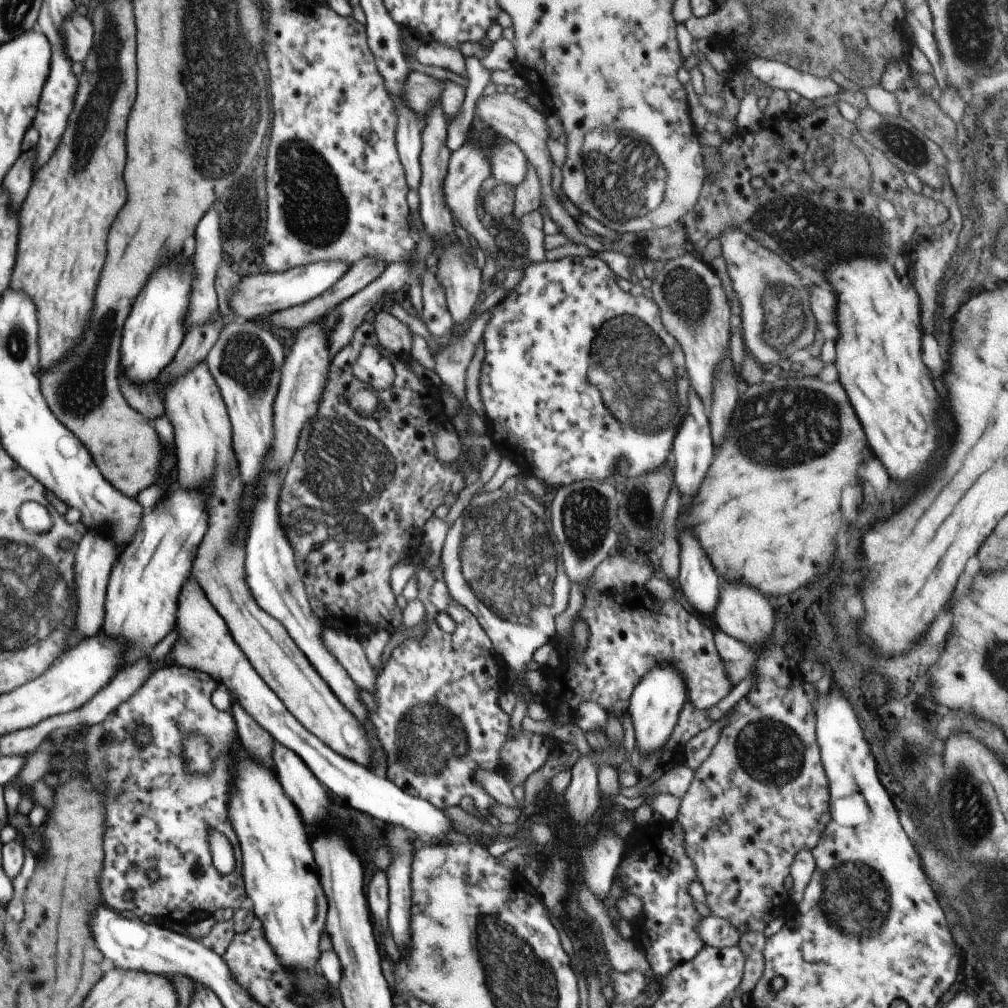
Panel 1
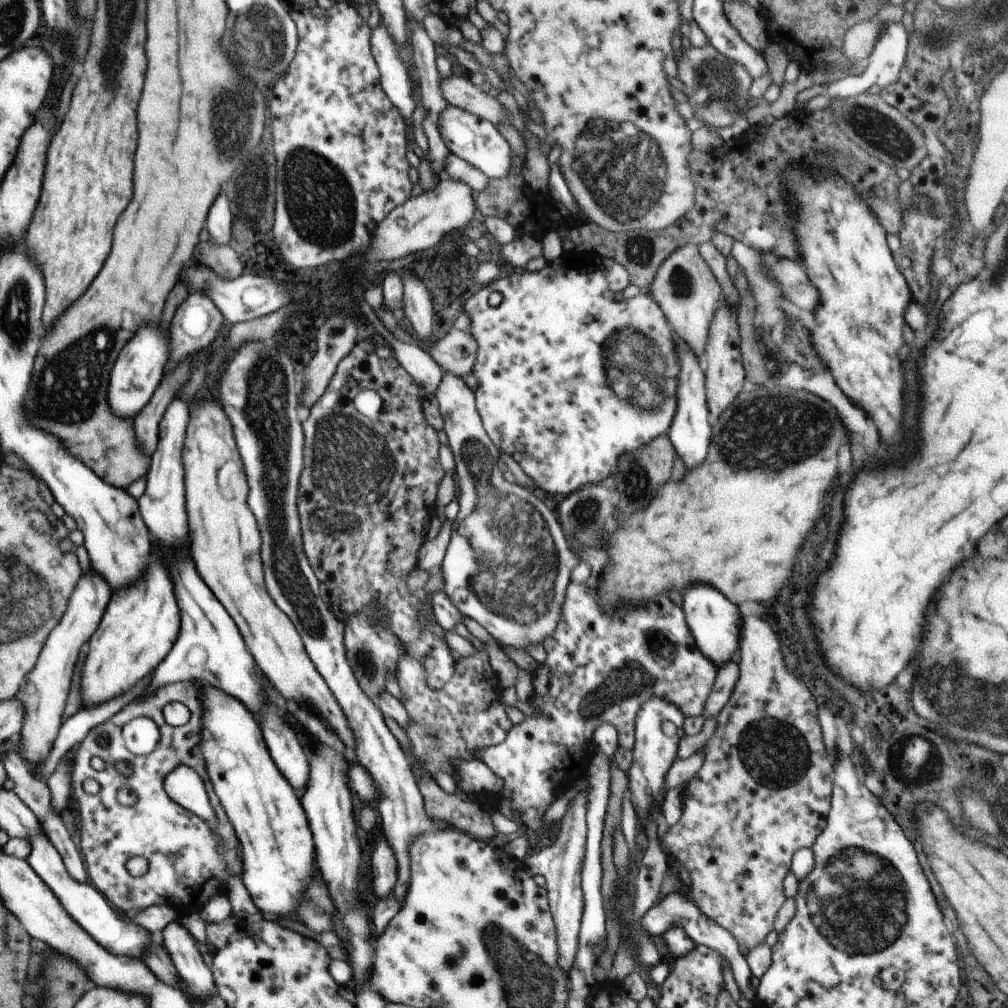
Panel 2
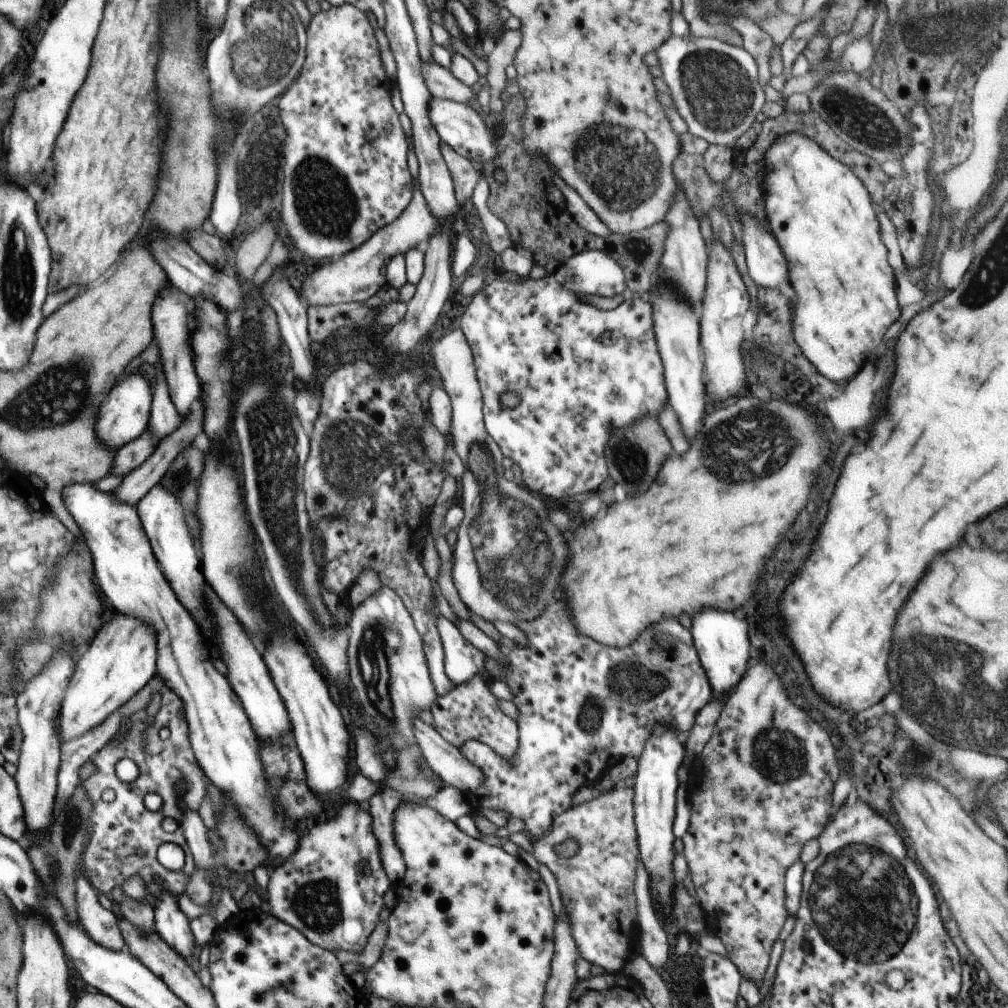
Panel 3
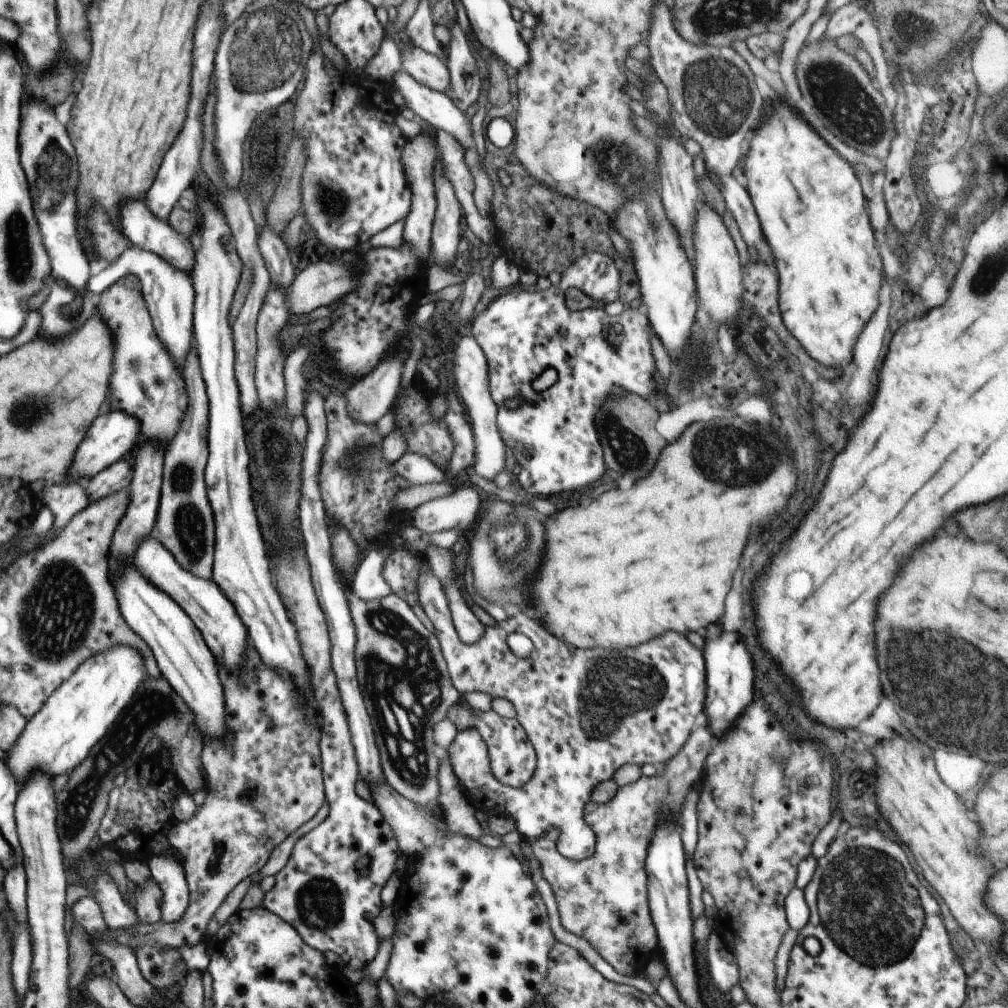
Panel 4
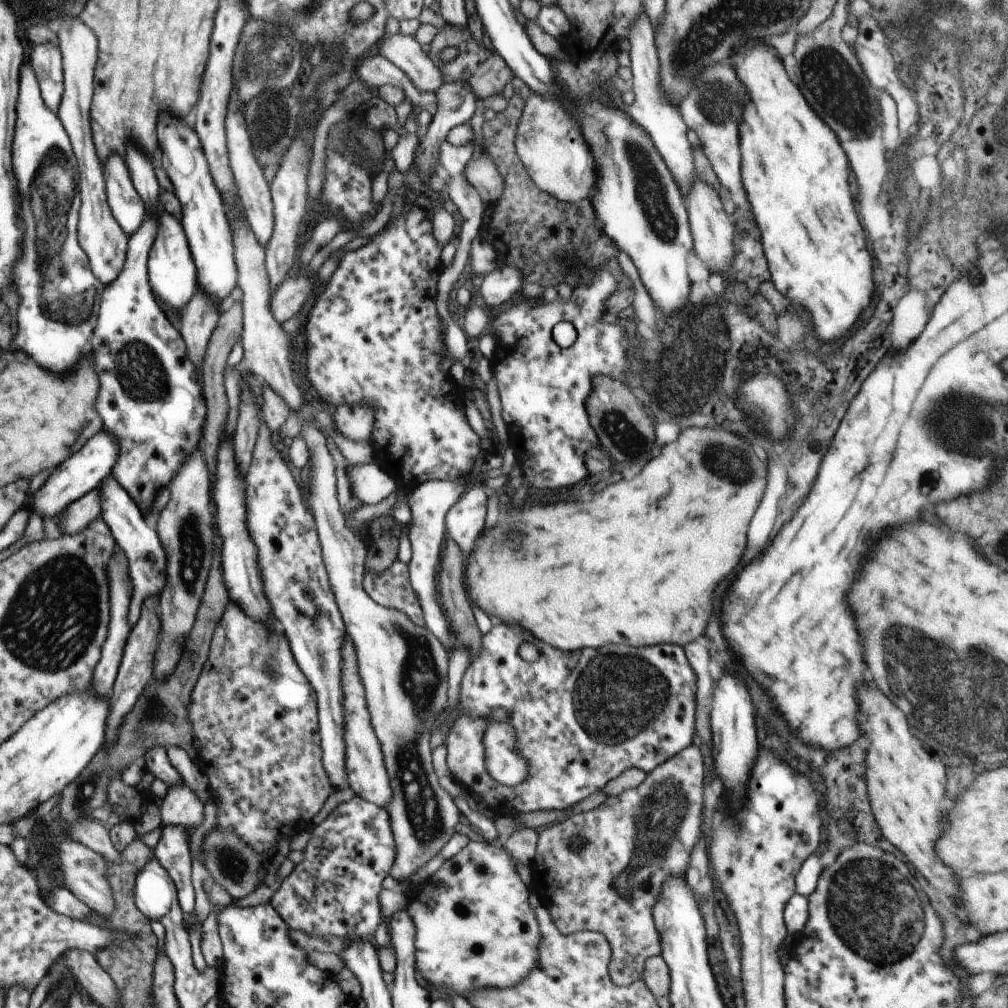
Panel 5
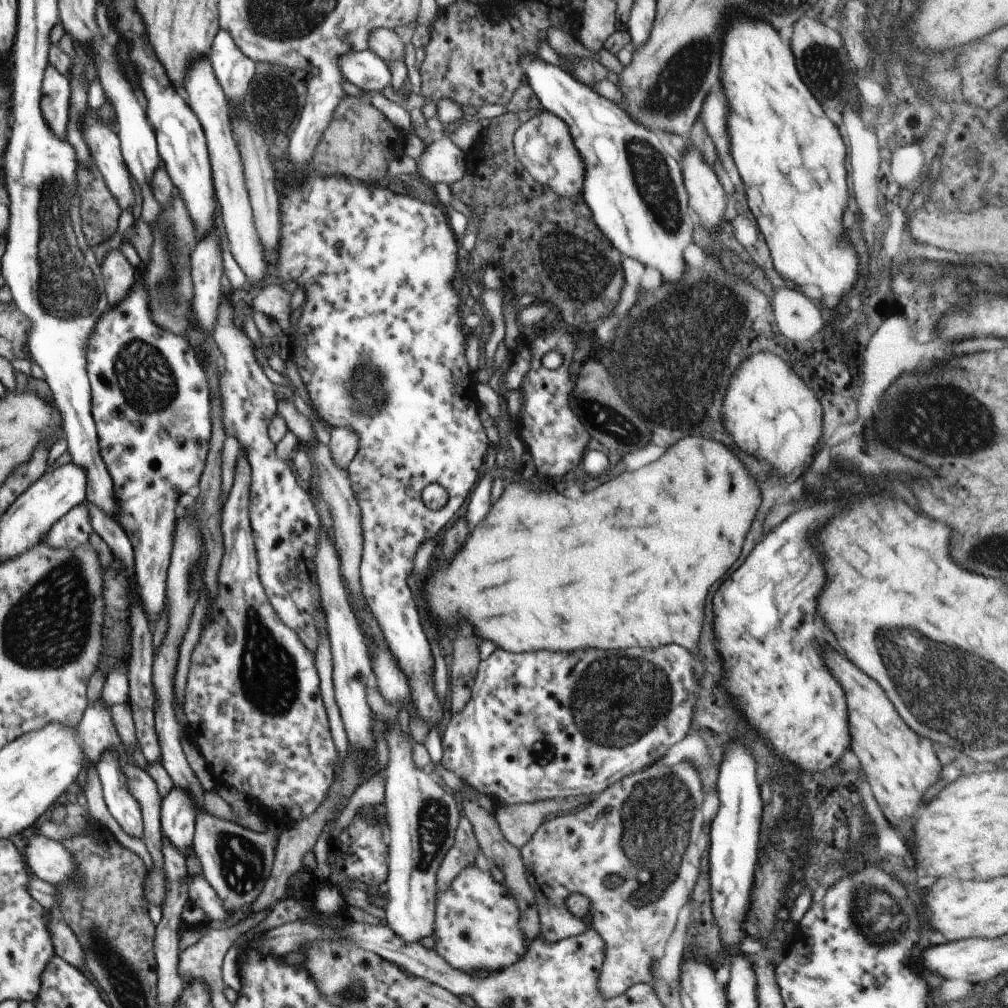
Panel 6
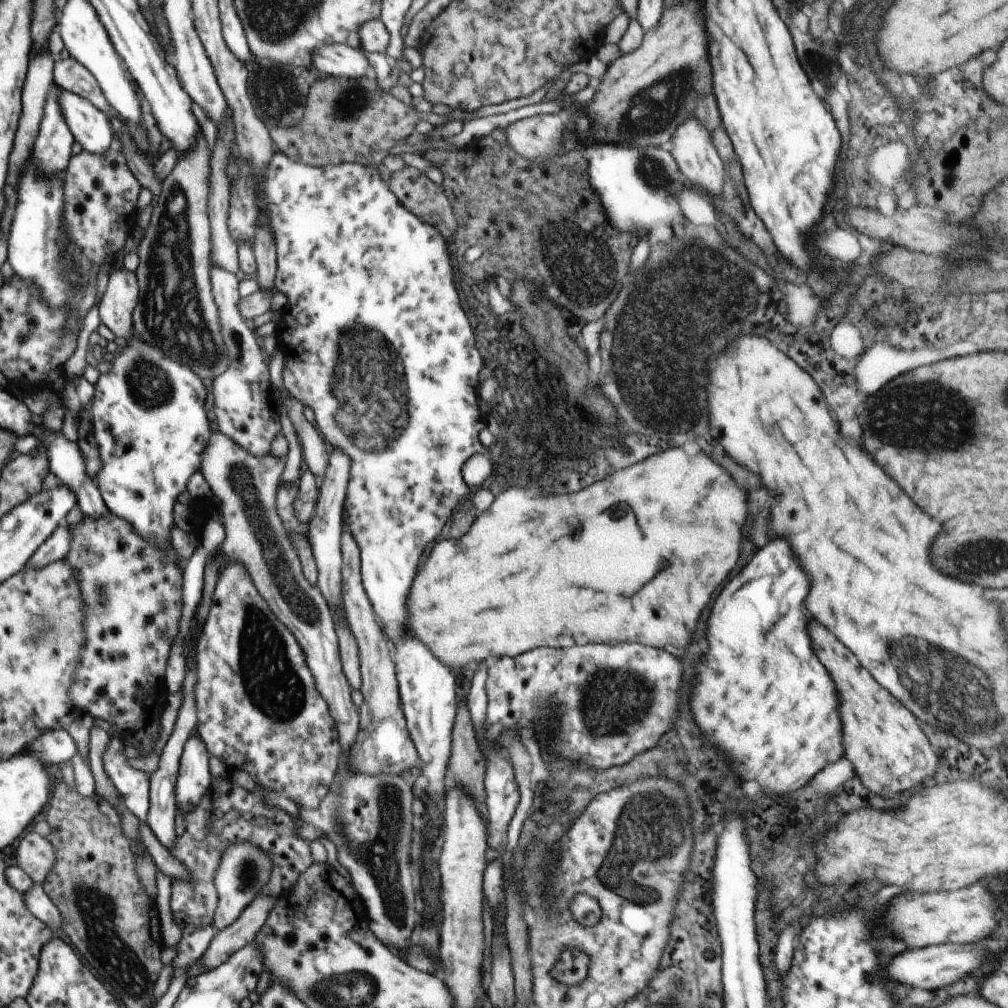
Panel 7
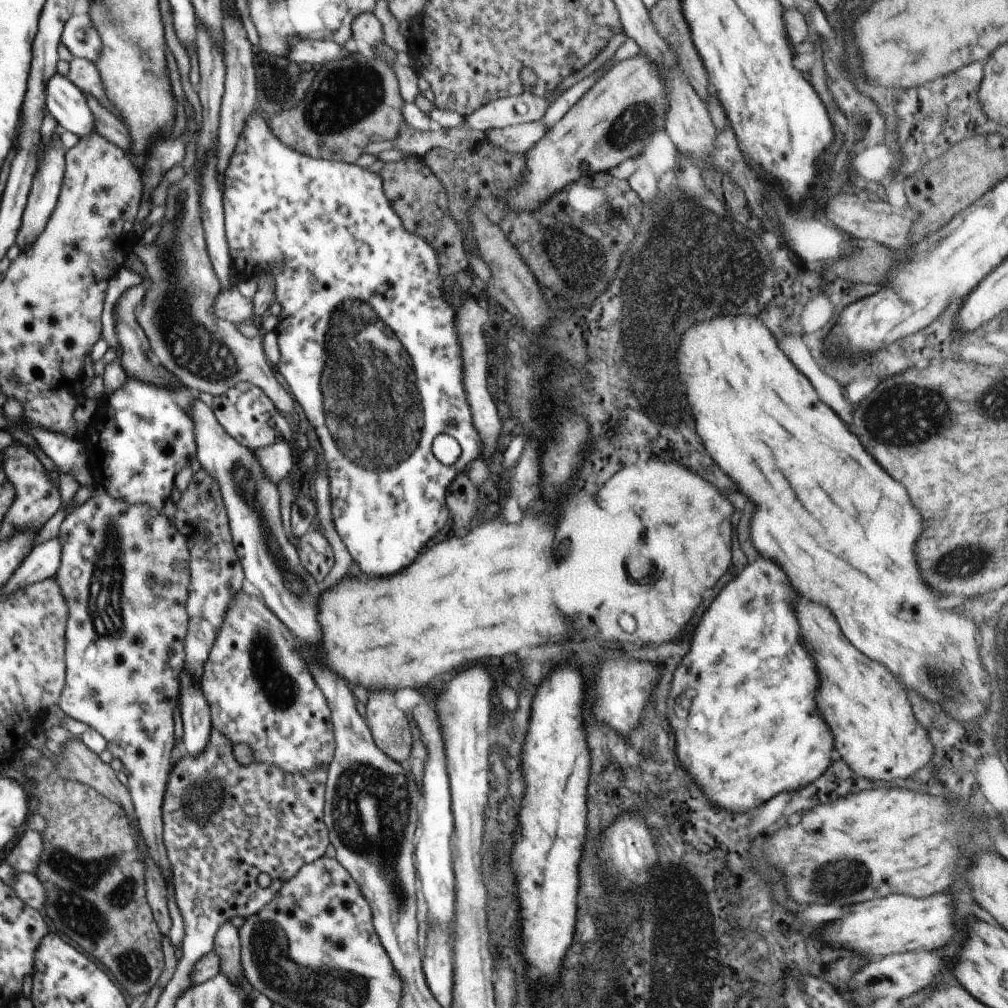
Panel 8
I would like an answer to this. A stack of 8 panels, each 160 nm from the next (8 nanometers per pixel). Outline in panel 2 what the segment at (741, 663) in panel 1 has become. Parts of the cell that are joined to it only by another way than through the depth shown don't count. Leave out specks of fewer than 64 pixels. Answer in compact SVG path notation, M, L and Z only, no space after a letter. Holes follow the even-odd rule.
M732 659L726 664L720 665L715 683L703 708L702 716L705 720L707 718L716 718L726 702L730 700L730 695L734 690L738 676L739 663L737 659Z

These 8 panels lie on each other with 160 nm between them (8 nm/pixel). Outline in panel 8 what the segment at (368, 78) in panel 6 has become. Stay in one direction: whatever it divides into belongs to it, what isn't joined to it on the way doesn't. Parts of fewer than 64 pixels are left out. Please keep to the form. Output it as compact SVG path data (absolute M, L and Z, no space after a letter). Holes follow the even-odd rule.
M294 36L289 37L287 42L289 49L286 58L296 64L308 62L319 67L323 63L336 60L346 54L340 45L331 41L314 41Z

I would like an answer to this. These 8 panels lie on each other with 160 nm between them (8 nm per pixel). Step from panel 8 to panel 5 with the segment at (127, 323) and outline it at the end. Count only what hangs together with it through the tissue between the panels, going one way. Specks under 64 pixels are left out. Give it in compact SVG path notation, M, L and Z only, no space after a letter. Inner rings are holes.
M63 15L55 27L63 61L63 94L58 106L58 119L70 138L78 162L81 208L77 227L78 243L87 255L93 276L104 286L114 282L125 264L130 236L126 235L110 211L101 161L98 160L90 130L90 108L93 98L93 77L99 54L94 32L79 16Z

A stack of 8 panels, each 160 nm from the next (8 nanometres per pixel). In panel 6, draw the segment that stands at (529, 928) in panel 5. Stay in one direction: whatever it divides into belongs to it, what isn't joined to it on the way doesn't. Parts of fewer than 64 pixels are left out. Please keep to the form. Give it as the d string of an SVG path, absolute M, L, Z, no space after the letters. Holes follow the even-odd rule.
M466 867L453 881L452 886L446 892L437 892L436 899L436 912L435 912L435 931L432 935L432 938L435 940L436 944L434 949L437 950L437 953L447 962L450 963L455 969L467 972L469 974L470 970L477 968L487 968L492 972L501 971L514 963L517 963L518 960L522 959L526 950L525 948L525 936L519 927L519 908L517 902L514 900L514 897L507 887L501 880L492 874L482 872L478 867Z

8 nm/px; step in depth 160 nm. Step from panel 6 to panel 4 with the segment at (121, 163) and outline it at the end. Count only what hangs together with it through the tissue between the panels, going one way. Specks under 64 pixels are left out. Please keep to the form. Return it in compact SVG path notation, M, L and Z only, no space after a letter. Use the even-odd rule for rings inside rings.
M124 199L119 206L119 224L123 233L129 238L131 245L158 253L177 269L184 270L191 276L191 270L195 263L195 254L188 238L180 238L167 221L158 220L152 212L148 210L146 203L142 199Z

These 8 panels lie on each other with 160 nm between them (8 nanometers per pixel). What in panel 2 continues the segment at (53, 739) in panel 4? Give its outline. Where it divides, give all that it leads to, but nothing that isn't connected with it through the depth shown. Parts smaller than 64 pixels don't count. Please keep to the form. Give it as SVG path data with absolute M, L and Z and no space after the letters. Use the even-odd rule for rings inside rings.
M152 556L144 580L140 580L140 584L136 584L132 588L122 588L120 592L114 592L107 606L98 630L94 632L94 636L88 642L88 655L84 660L80 676L82 702L80 708L98 707L130 691L130 688L133 688L142 678L150 675L164 660L180 632L180 612L176 606L174 588L172 588L172 582L168 580L168 570L156 556Z

